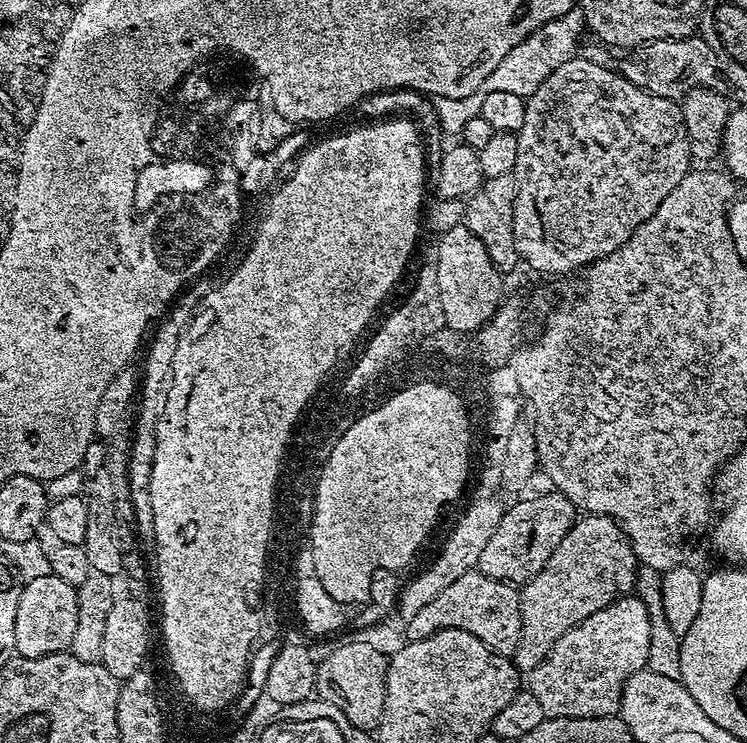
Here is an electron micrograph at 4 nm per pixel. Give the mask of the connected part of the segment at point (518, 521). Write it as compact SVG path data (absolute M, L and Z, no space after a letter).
M548 490L545 496L532 496L529 500L520 500L516 505L505 507L504 517L498 522L498 530L494 530L490 542L482 549L482 558L478 571L494 580L501 580L513 586L522 586L542 566L562 538L572 529L578 519L578 510L560 492Z

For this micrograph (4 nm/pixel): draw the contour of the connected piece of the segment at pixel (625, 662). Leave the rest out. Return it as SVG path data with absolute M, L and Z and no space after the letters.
M629 594L616 603L611 604L609 608L602 609L598 614L590 614L590 618L586 618L578 626L574 626L570 630L566 630L566 634L562 634L562 638L558 638L558 642L554 642L554 646L550 650L550 654L545 658L537 668L530 673L530 690L534 694L534 698L538 698L539 705L542 706L545 717L557 720L558 718L566 718L567 720L577 720L578 718L609 718L615 717L620 710L620 699L622 698L622 690L626 686L626 682L630 682L630 678L634 678L634 674L645 671L648 667L647 656L650 654L650 622L647 616L646 606L635 594Z

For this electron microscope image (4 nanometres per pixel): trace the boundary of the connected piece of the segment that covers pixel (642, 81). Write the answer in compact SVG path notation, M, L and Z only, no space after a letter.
M696 34L683 40L655 40L650 44L639 44L637 48L627 49L621 56L624 57L618 65L620 75L658 98L680 102L695 88L711 88L717 83L716 76L718 80L714 50L710 50L704 39Z

